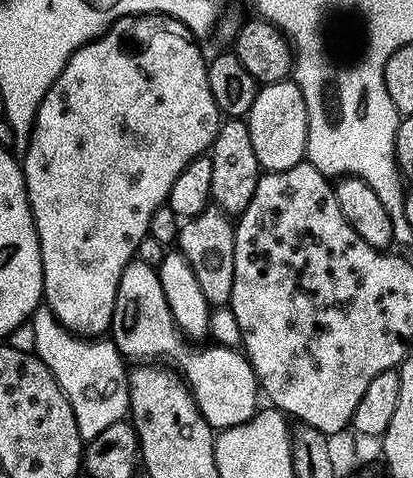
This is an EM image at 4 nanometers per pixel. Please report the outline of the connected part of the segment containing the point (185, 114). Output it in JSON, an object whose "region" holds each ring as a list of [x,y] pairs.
{"region":[[[116,28],[109,29],[99,38],[72,53],[66,68],[62,68],[58,80],[54,80],[50,92],[46,92],[42,104],[38,107],[38,116],[35,124],[32,125],[32,139],[28,145],[28,151],[22,155],[24,183],[28,189],[28,203],[40,237],[40,255],[44,273],[43,301],[47,309],[52,311],[52,315],[73,336],[83,336],[91,340],[97,336],[107,335],[111,331],[114,300],[118,296],[118,280],[126,264],[136,257],[136,249],[142,239],[148,237],[150,220],[156,209],[167,203],[170,188],[174,188],[174,180],[178,180],[182,168],[186,168],[190,160],[201,157],[212,147],[212,141],[220,127],[222,113],[215,104],[207,80],[209,63],[200,55],[199,48],[191,42],[193,39],[183,33],[180,34],[175,34],[172,30],[160,30],[157,34],[149,36],[148,43],[137,54],[131,54],[120,43],[120,34]]]}

